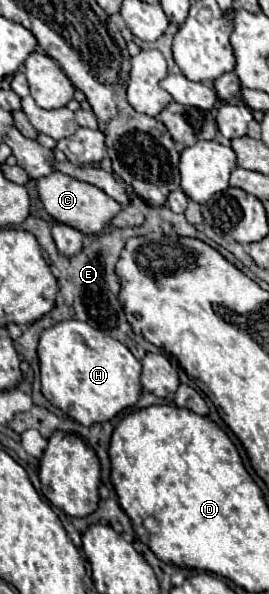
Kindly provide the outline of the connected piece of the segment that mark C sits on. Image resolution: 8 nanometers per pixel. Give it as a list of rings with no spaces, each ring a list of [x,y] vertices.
[[[60,171],[38,179],[38,195],[52,219],[66,221],[66,225],[74,225],[76,229],[82,229],[82,233],[100,233],[102,227],[110,221],[110,217],[114,217],[114,213],[122,209],[120,203],[102,193],[98,187],[86,185],[84,181],[68,177]]]

